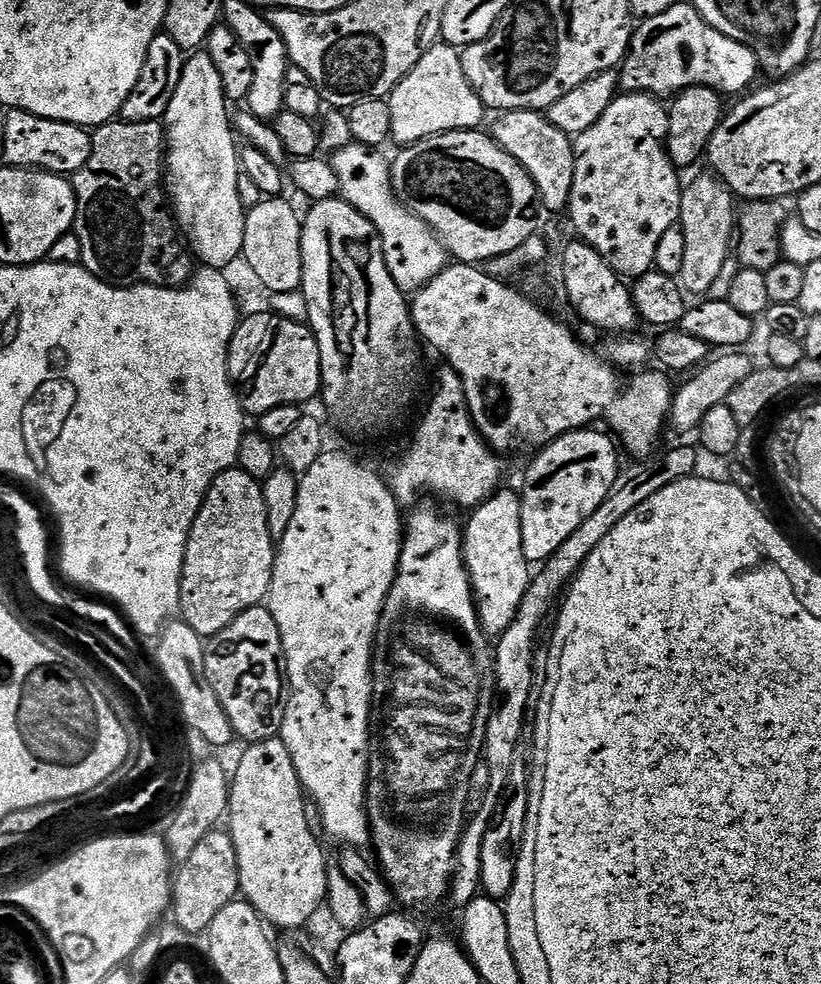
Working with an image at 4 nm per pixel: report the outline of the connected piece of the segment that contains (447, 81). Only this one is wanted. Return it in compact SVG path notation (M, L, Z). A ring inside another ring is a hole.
M437 42L424 52L414 70L388 97L391 106L391 143L417 144L443 132L479 129L486 109L462 70L461 53L451 44Z

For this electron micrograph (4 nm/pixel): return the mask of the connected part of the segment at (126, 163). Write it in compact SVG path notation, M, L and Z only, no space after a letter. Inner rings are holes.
M117 118L111 124L95 129L90 162L86 162L71 181L76 195L74 231L78 242L82 242L80 264L87 272L117 286L156 284L159 288L178 288L192 279L194 257L182 239L166 195L166 133L161 121L128 122Z

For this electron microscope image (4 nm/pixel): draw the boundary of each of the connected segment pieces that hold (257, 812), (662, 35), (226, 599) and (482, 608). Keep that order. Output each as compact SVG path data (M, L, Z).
M279 738L248 744L245 749L236 764L236 773L233 771L230 776L231 792L226 815L226 828L238 854L240 892L243 899L254 906L261 920L273 929L303 929L310 922L314 910L327 901L327 870L330 864L328 860L324 861L324 852L308 825L308 812L304 809L306 793L294 770L290 750L286 750Z
M688 2L676 3L673 8L666 10L666 14L658 14L658 18L639 21L632 34L628 55L624 57L622 67L619 69L620 86L625 93L642 92L645 96L657 98L665 98L664 96L674 98L679 92L697 86L713 88L725 97L732 98L737 94L747 93L757 83L755 80L759 72L760 63L750 46L734 38L726 38L726 34L714 30L714 26L706 23L698 14L698 10Z
M233 466L218 474L202 502L186 546L179 611L183 623L189 624L202 638L211 638L226 630L226 626L230 626L230 622L234 622L238 614L263 605L272 585L277 551L266 518L266 502L261 481L250 478L250 474L243 472L239 466Z
M497 490L471 513L464 533L464 566L472 582L474 612L479 627L498 638L514 622L530 579L530 565L522 550L522 510L515 491Z

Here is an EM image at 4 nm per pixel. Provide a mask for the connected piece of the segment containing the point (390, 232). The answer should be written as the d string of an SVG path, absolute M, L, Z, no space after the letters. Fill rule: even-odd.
M348 142L345 148L338 149L334 154L331 153L330 159L334 166L334 174L338 174L340 179L339 199L354 206L354 210L358 210L376 227L382 238L382 246L388 257L388 269L394 282L399 286L401 292L414 294L420 288L427 286L441 270L448 267L450 257L447 248L441 244L440 237L436 235L436 231L422 218L414 215L396 196L392 185L392 165L389 157L384 157L382 153L383 151L374 150L365 144Z

